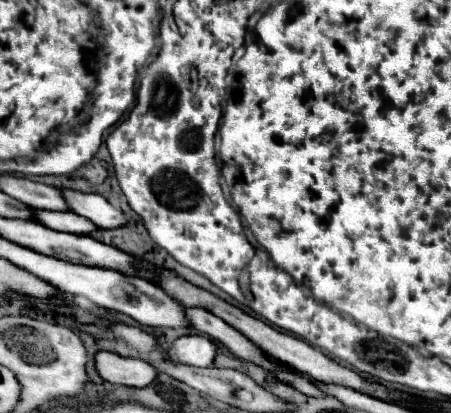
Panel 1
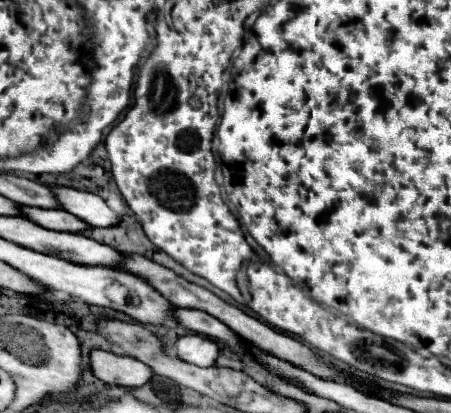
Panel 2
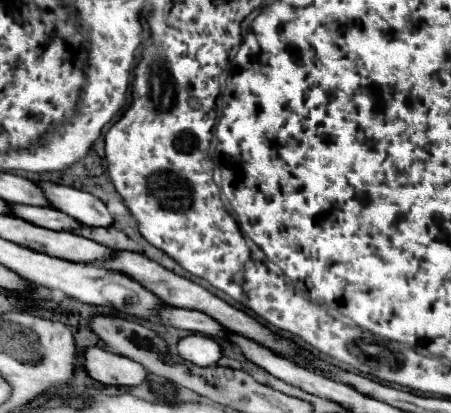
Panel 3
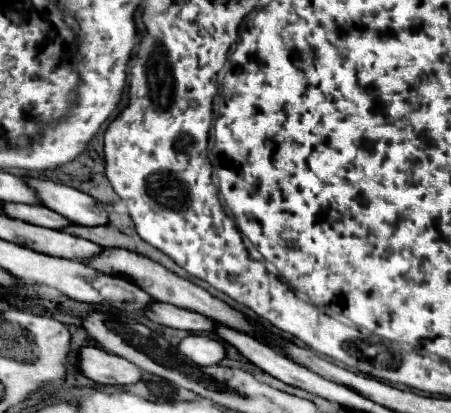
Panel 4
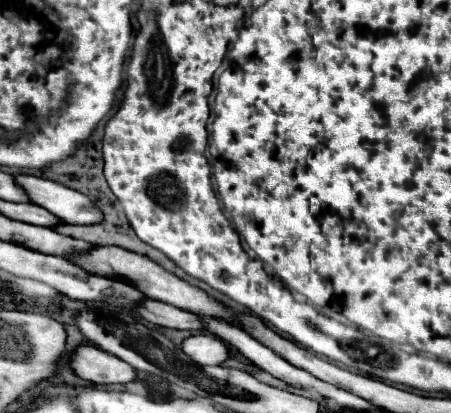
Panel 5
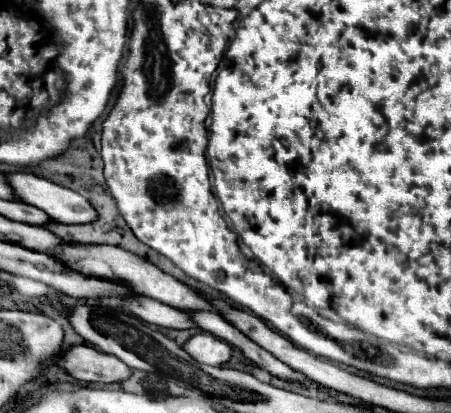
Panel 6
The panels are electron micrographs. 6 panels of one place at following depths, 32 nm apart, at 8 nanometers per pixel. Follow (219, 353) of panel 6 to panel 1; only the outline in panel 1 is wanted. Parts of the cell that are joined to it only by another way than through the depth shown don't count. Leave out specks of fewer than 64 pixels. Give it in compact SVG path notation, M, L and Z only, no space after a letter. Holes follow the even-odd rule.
M188 334L174 342L174 356L182 364L192 366L212 366L216 358L216 344L202 334Z

